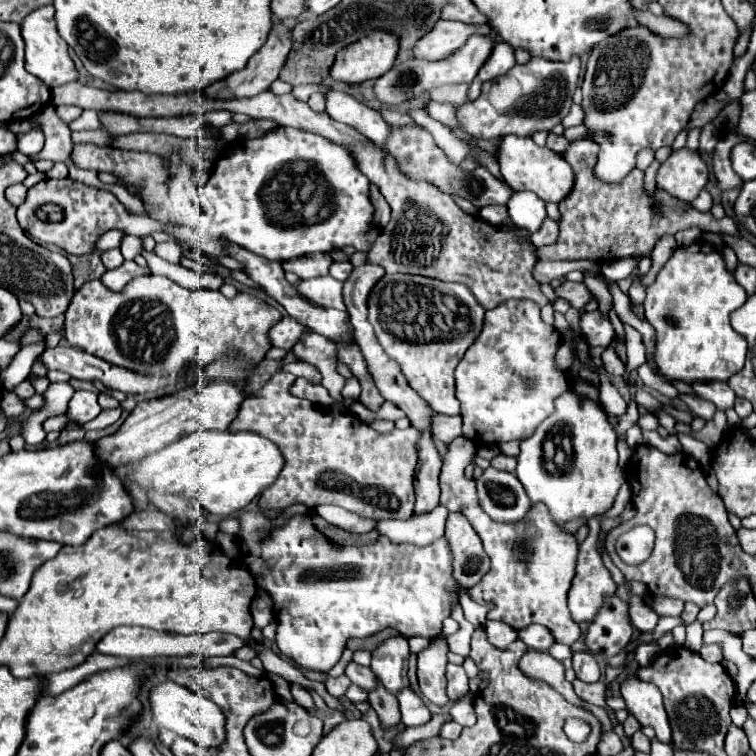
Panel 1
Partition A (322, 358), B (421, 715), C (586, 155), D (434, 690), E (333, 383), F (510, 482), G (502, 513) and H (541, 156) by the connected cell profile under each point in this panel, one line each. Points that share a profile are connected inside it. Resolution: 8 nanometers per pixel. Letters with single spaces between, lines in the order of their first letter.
A E
B
C
D
F G
H

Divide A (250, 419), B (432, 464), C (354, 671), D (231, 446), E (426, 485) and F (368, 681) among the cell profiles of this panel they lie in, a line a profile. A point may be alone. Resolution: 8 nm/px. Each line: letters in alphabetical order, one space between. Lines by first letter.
A
B E
C F
D

